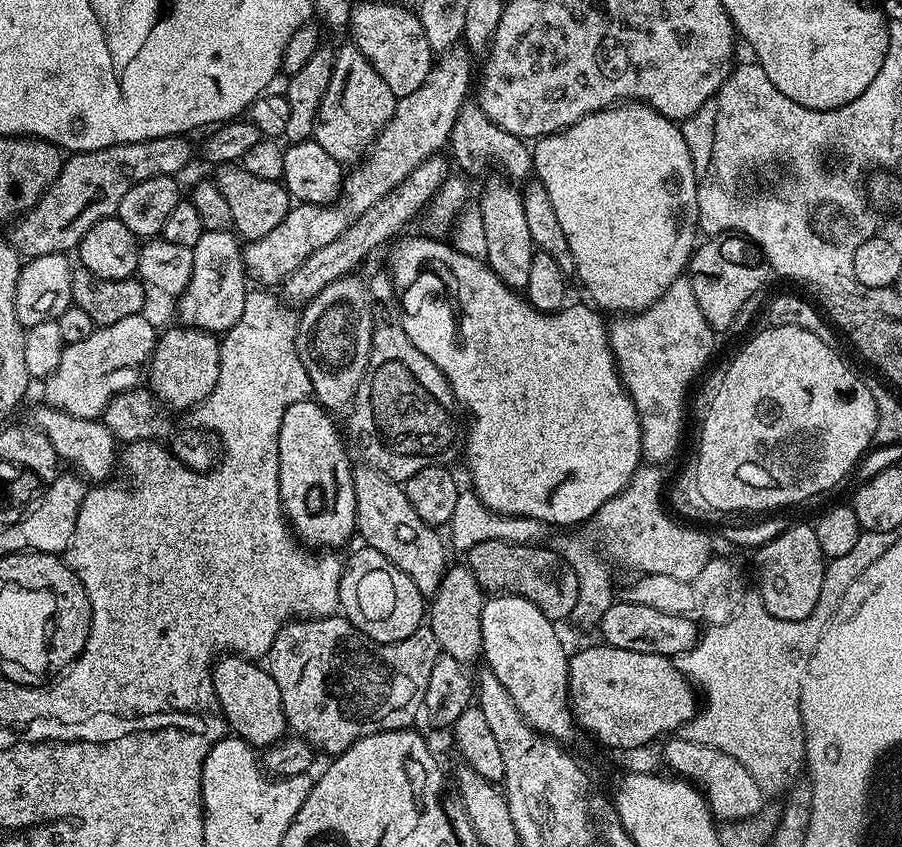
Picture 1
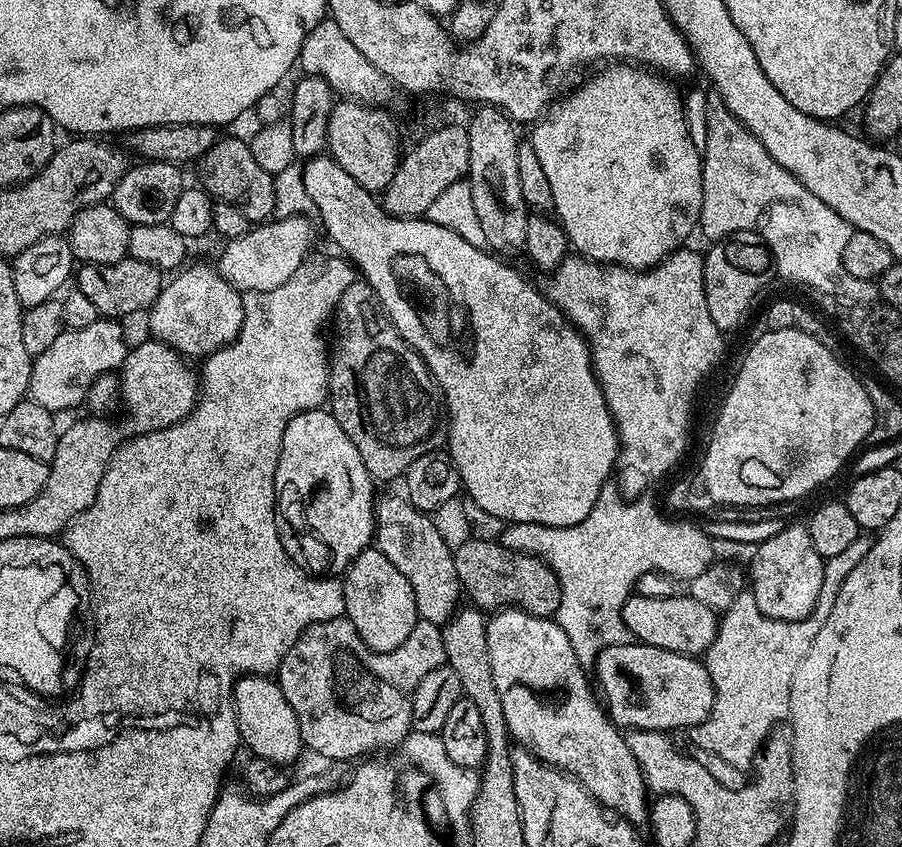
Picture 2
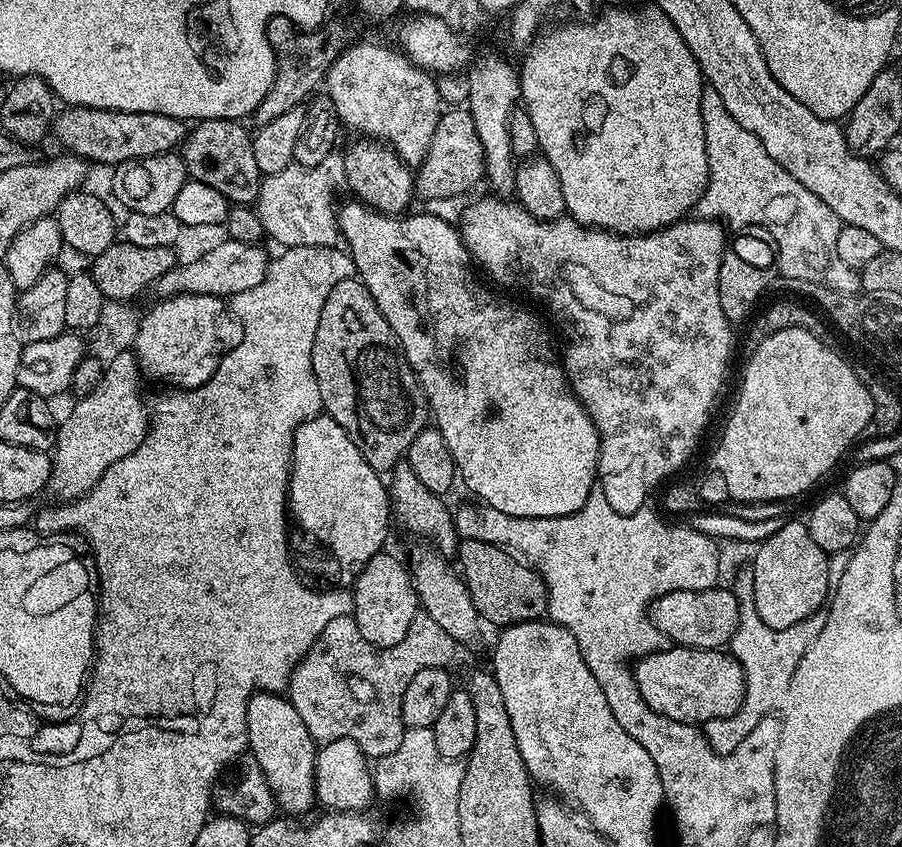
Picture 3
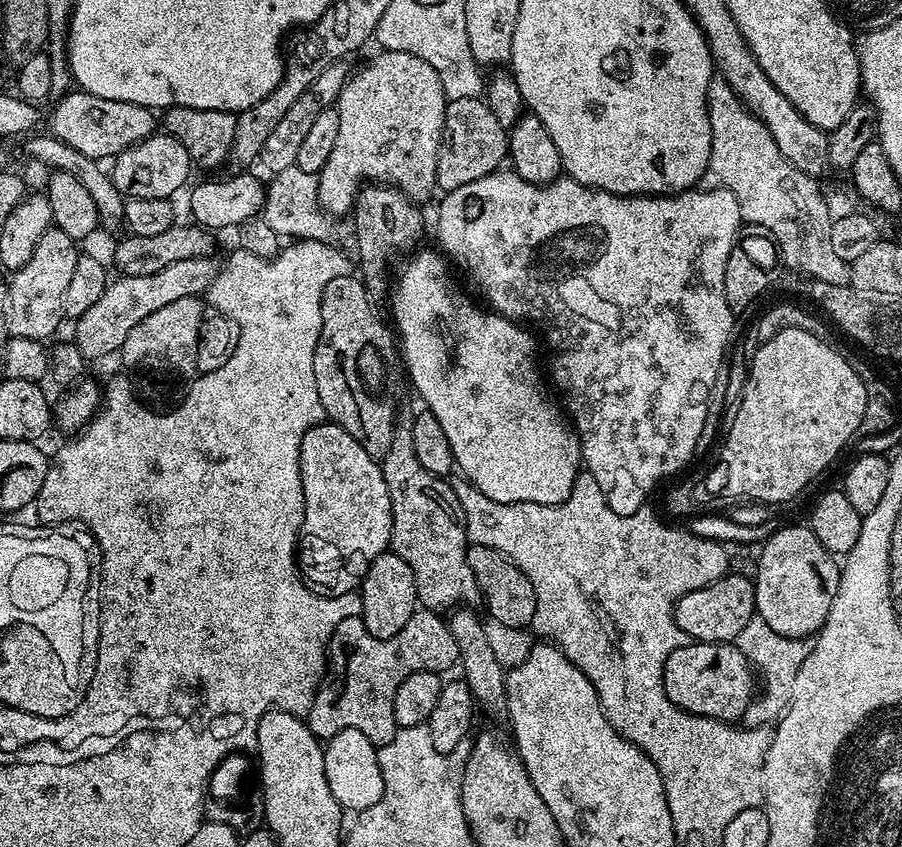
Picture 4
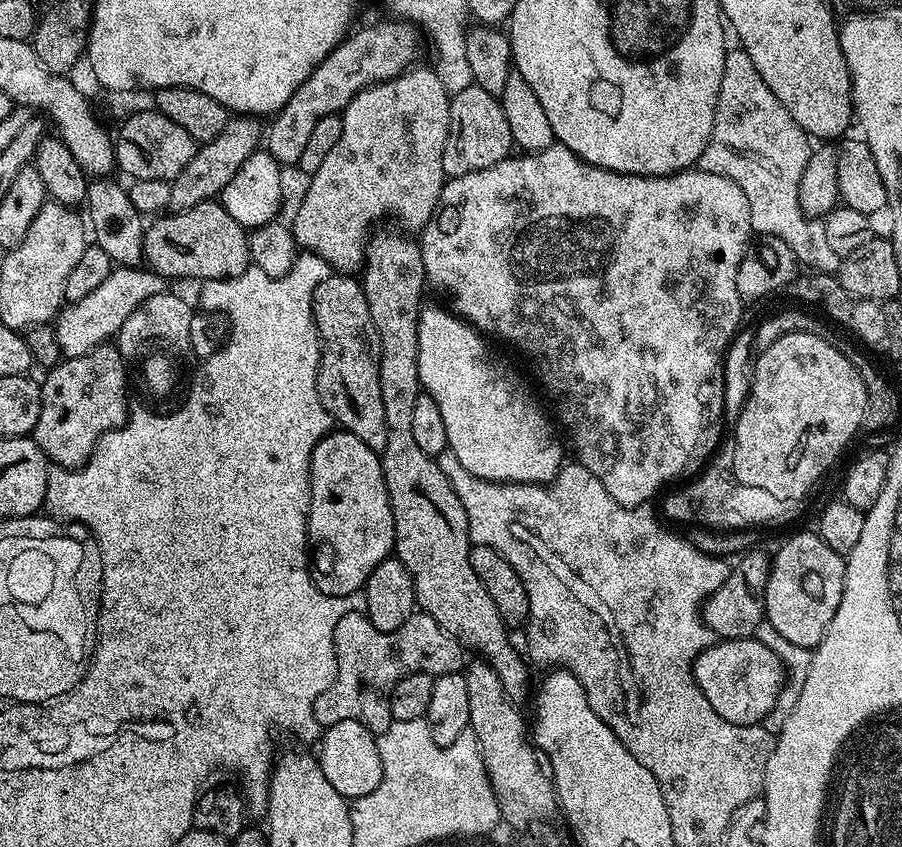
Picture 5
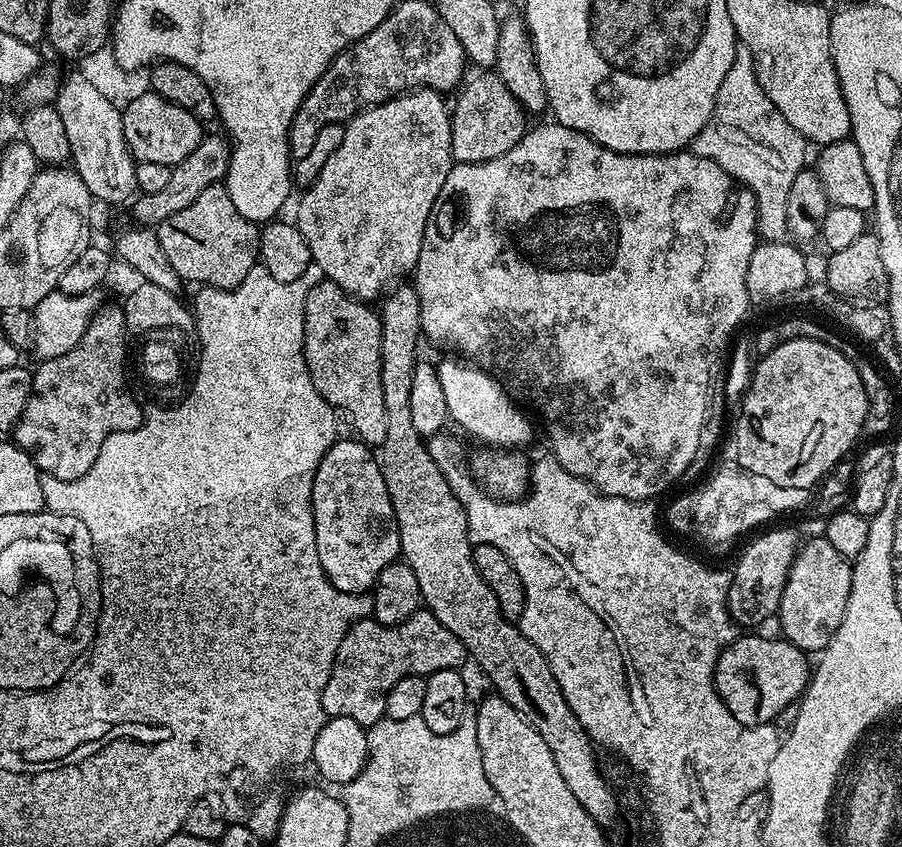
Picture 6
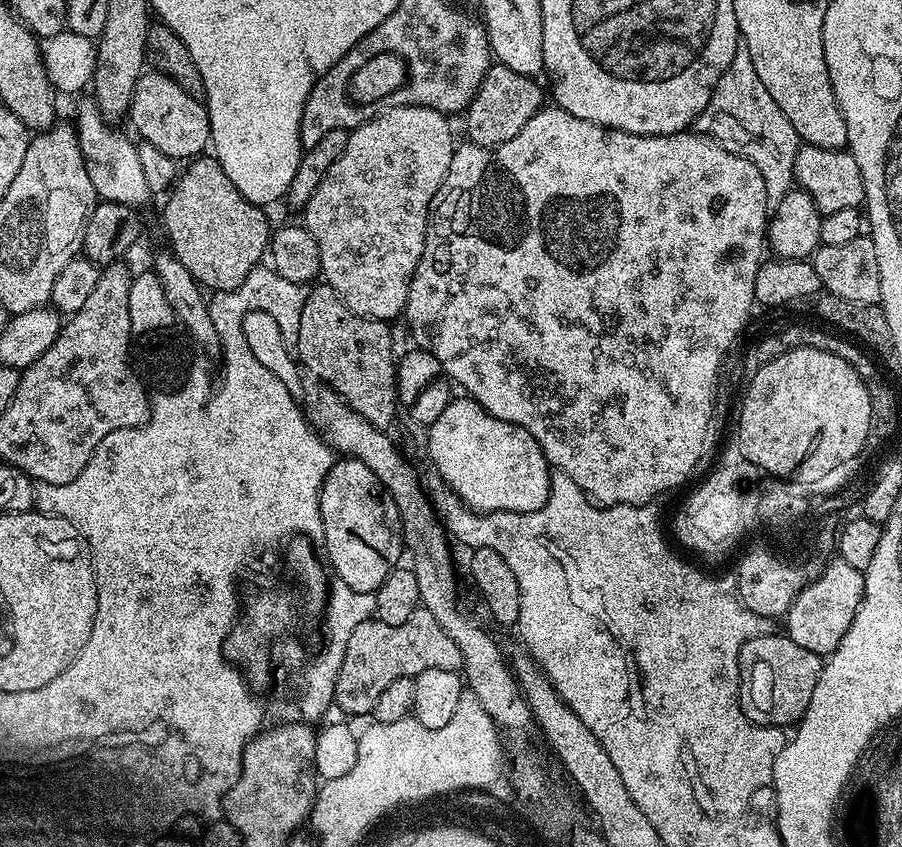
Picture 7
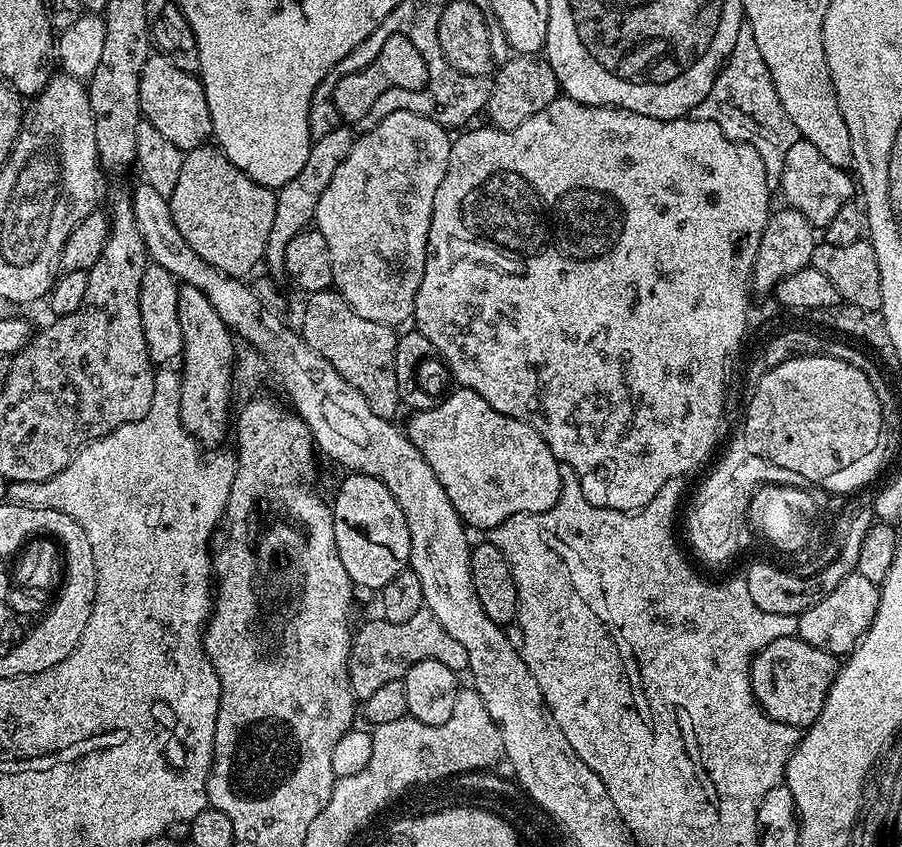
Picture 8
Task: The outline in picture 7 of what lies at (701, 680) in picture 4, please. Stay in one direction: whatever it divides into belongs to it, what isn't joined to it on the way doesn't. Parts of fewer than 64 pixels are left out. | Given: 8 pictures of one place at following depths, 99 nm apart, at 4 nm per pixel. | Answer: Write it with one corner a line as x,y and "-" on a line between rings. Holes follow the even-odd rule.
787,634
776,635
759,636
742,646
740,705
750,723
784,728
808,715
814,686
818,686
822,658
810,650
802,650

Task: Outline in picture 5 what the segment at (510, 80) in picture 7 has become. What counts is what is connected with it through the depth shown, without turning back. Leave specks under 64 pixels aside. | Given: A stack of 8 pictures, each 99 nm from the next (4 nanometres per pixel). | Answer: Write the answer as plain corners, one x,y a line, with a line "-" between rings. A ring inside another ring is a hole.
473,83
462,93
451,97
451,102
448,144
442,154
442,170
445,177
470,174
474,170
486,170
486,166
494,166
508,159
514,145
510,134
510,122
506,120
499,99

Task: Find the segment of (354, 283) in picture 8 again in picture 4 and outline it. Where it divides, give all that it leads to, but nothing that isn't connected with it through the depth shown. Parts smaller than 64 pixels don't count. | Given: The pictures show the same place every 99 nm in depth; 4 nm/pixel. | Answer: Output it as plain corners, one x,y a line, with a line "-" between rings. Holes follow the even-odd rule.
381,51
381,56
373,58
369,64
364,64
360,69
353,71
348,79
344,82
344,88
340,92
340,98
336,101
334,107
338,114
338,138
334,141
334,150
330,150
330,158
326,162
326,166
319,172
319,180
317,182
318,198
323,210
333,217
344,216
353,211
356,195
360,192
363,185
371,182
374,184
390,184
394,188
399,188
412,200
424,202
431,192
437,191
436,187
436,163
440,157
440,141
444,139
444,119
446,118
446,106
449,100
444,96
441,79
438,73
430,66
429,63
415,57
414,54
398,53
390,51

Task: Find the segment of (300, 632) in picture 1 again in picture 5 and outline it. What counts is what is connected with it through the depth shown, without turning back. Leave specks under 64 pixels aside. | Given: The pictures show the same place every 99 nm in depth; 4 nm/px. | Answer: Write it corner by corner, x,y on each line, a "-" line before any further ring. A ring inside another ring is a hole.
422,611
406,618
398,630
389,632
378,630
363,612
346,614
334,626
334,650
338,674
328,689
318,694
318,702
314,702
317,725
353,720
362,722
373,734
384,732
393,722
388,693
398,681
415,672
425,672
435,678
461,671
466,664
464,645

